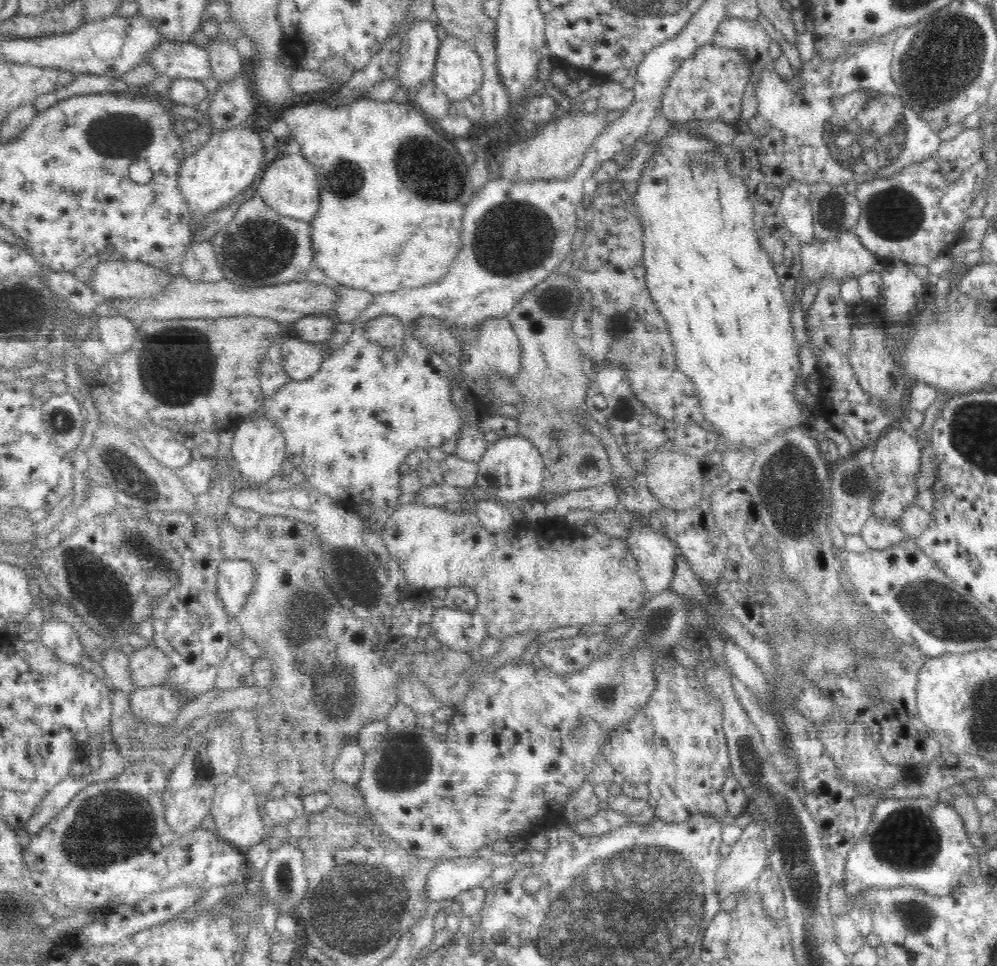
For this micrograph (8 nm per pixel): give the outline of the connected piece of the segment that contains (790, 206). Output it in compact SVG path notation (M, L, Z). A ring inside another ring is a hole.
M797 180L788 182L782 188L780 212L784 224L800 243L811 241L815 236L813 212L809 202L810 187Z

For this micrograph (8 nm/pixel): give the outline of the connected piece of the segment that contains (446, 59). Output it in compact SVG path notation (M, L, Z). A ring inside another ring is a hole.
M449 35L441 38L431 78L451 101L476 93L482 77L480 56L472 45Z

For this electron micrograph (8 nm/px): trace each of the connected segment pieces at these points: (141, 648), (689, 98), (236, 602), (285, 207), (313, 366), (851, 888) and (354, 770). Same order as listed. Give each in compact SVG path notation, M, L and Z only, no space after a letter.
M145 637L135 640L135 649L128 657L129 679L136 688L144 688L152 685L162 685L169 669L168 657Z
M713 44L700 48L697 54L684 60L670 76L666 92L662 96L663 121L674 124L708 119L731 124L747 115L740 113L740 108L726 108L730 102L744 100L742 82L749 74L747 60L738 51L726 51Z
M223 557L216 571L216 588L226 613L232 618L246 604L253 585L254 567L248 560Z
M298 150L273 161L262 174L256 196L282 216L310 223L320 210L320 189L316 169Z
M292 333L280 341L281 365L290 379L310 378L323 363L323 345L311 343Z
M886 796L874 805L866 832L850 849L844 864L843 889L852 896L864 888L911 886L928 896L948 896L962 883L961 876L976 862L980 850L970 841L966 825L954 805L928 797L898 799Z
M357 740L346 742L337 752L333 762L333 774L338 779L355 786L360 778L365 750Z

